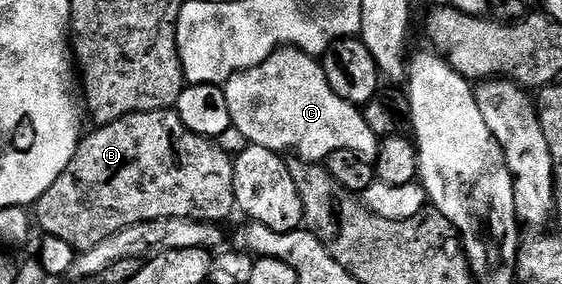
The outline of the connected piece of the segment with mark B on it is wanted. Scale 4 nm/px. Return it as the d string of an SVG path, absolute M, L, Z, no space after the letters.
M174 109L130 114L121 120L117 120L113 124L92 129L92 131L92 134L90 131L90 133L80 141L77 152L73 156L73 160L69 160L65 172L61 172L61 176L57 176L57 180L52 186L33 204L34 221L37 223L38 229L40 226L40 228L44 230L42 233L46 235L46 237L65 240L65 244L69 244L77 252L82 252L84 250L97 248L97 244L101 244L101 240L109 240L109 236L113 236L133 224L156 222L162 218L188 218L194 222L223 224L223 221L225 221L231 213L236 213L235 189L233 188L235 164L232 156L226 154L222 148L219 147L218 141L210 138L202 138L200 134L195 134L189 128L185 128L185 124L181 121L179 115L175 113Z

